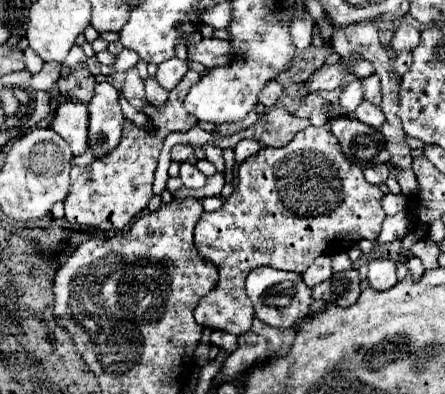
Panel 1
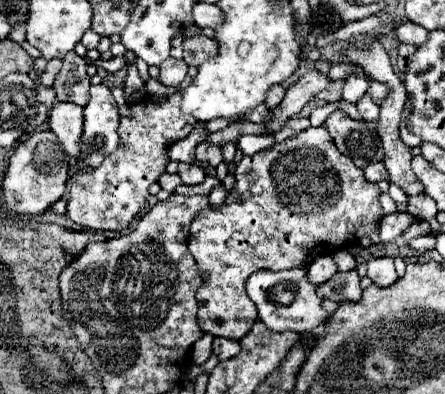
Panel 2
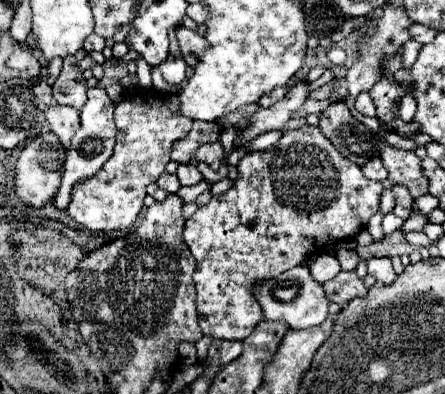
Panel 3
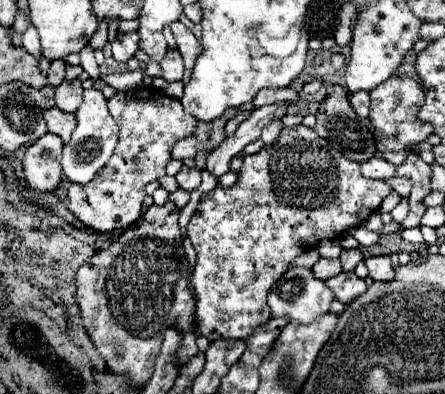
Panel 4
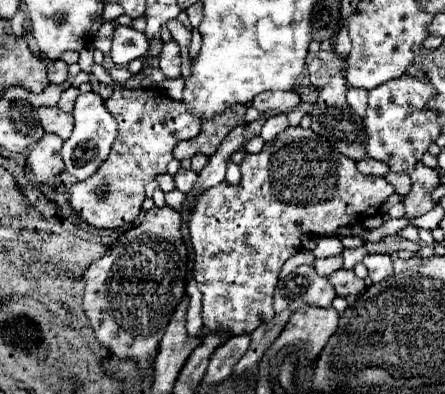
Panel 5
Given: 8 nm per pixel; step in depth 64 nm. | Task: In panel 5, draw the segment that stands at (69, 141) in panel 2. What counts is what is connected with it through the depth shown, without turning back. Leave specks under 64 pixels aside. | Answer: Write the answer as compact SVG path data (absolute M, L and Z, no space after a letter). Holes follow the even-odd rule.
M54 106L54 108L38 108L38 116L40 116L40 124L42 124L44 132L58 134L64 140L70 136L70 132L74 128L72 114L62 112L58 106Z

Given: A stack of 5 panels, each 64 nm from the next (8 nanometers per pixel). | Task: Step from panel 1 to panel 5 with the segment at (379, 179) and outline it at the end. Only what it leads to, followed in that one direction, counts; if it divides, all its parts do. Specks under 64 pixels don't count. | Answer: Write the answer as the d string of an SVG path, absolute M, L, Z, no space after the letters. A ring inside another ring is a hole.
M366 156L364 160L356 160L356 168L362 174L370 174L370 176L386 176L386 172L390 170L388 164L382 164L380 160L374 160L370 156Z

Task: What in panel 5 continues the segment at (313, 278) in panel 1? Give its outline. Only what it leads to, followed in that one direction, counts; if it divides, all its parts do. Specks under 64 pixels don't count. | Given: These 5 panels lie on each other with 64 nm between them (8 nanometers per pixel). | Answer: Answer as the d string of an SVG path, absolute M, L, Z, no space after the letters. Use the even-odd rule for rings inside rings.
M330 256L330 258L318 258L314 262L314 268L318 270L318 274L322 276L330 276L332 272L342 268L342 256Z

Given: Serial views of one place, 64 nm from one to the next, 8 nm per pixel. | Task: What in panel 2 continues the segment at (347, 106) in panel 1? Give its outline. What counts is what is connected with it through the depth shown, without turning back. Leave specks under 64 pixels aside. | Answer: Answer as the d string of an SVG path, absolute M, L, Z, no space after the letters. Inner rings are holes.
M350 74L348 78L346 78L346 84L344 84L344 94L342 94L342 98L346 100L346 102L352 102L352 104L356 104L364 94L366 94L366 90L368 90L368 84L370 84L370 78L366 78L366 76L356 76L356 74Z

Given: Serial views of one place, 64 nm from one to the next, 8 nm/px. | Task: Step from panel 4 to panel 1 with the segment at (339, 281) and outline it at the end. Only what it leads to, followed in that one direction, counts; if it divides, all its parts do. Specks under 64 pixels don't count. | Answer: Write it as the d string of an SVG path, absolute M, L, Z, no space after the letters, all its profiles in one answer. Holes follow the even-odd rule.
M350 270L350 278L344 272L336 272L330 280L314 286L314 298L326 300L338 306L352 306L360 296L358 270Z

